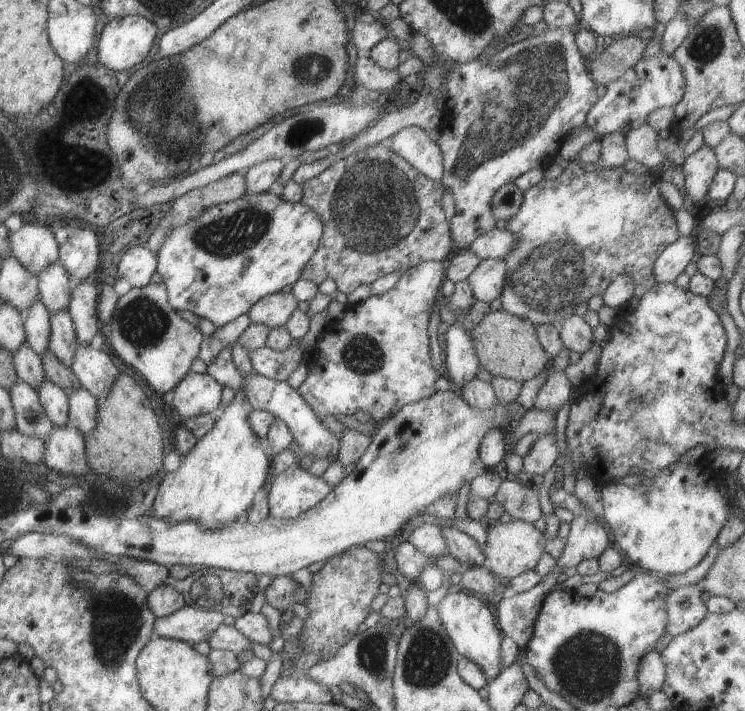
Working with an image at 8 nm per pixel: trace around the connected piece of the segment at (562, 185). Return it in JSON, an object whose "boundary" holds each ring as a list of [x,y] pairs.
{"boundary":[[[573,158],[570,162],[563,165],[563,172],[558,177],[549,179],[543,176],[535,185],[522,191],[521,206],[519,206],[516,215],[509,218],[504,227],[505,230],[511,232],[511,236],[517,242],[515,242],[511,252],[503,254],[503,262],[505,262],[507,274],[505,274],[505,284],[501,296],[499,296],[501,309],[523,320],[527,320],[527,322],[531,322],[533,326],[542,324],[558,326],[563,319],[573,315],[577,306],[587,303],[587,300],[593,296],[602,296],[607,286],[611,284],[611,280],[615,276],[619,276],[619,274],[627,274],[633,280],[634,285],[641,284],[652,274],[653,264],[657,260],[657,256],[661,254],[661,251],[680,237],[677,232],[677,226],[675,226],[673,211],[661,197],[661,192],[659,192],[660,178],[656,174],[648,172],[641,175],[631,174],[631,172],[625,171],[623,167],[603,168],[603,170],[589,172],[581,168],[579,166],[580,163],[577,158]]]}

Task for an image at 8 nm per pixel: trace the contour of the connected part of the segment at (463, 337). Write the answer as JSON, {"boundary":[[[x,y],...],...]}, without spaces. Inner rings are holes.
{"boundary":[[[457,317],[453,324],[448,326],[442,338],[446,342],[443,357],[442,373],[457,386],[458,389],[475,378],[479,360],[469,338],[469,333],[461,328],[463,317]]]}

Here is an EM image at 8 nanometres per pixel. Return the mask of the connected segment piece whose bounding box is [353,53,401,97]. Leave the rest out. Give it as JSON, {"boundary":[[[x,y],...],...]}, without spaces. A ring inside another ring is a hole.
{"boundary":[[[364,53],[357,56],[353,74],[355,74],[357,84],[361,84],[367,90],[375,90],[383,97],[389,95],[393,86],[401,79],[401,76],[397,74],[397,68],[383,70]]]}

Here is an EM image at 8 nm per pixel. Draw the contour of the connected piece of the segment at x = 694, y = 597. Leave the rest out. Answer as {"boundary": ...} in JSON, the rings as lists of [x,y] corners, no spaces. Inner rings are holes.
{"boundary":[[[696,584],[683,585],[671,590],[665,596],[665,633],[677,636],[697,626],[705,614],[708,613],[705,604],[701,601],[701,587]]]}

